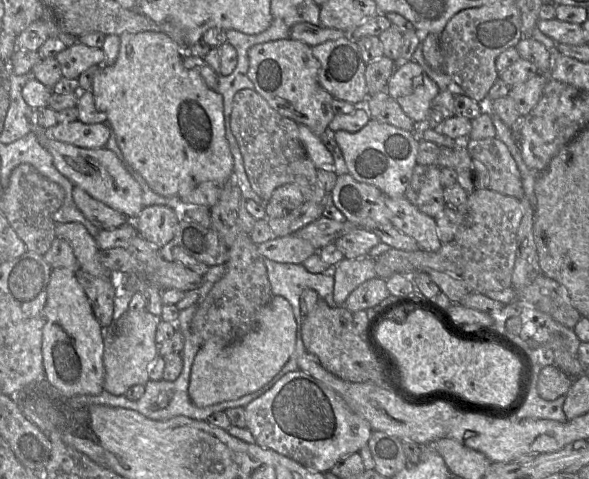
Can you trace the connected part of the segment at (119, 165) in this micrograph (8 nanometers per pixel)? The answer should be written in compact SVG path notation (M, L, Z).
M31 111L31 131L50 152L56 168L70 179L74 186L79 186L93 198L123 213L129 220L136 219L140 214L143 208L142 189L130 172L128 164L120 160L113 151L107 147L77 147L54 139L47 129L36 124L36 111Z

